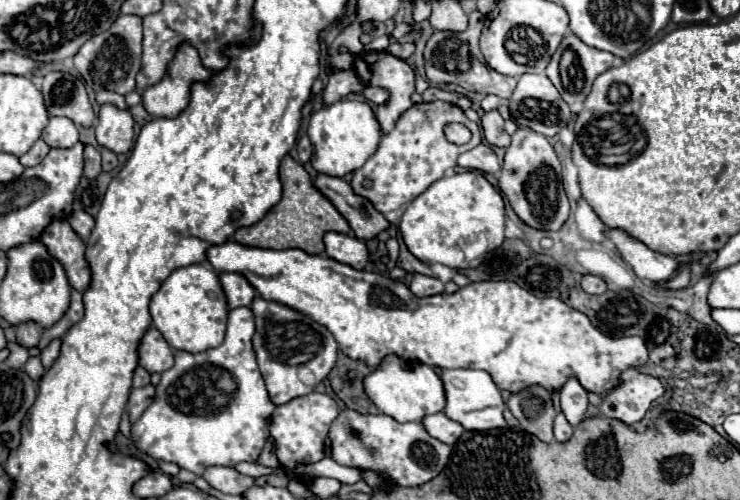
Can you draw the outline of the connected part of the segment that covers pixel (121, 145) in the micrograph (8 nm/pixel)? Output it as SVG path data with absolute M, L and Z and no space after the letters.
M103 105L99 111L95 137L101 147L107 147L115 155L127 155L135 139L131 113L121 111L113 105Z

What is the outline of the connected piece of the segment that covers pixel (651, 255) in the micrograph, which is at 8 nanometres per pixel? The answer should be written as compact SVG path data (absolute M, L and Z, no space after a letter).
M605 229L609 241L613 241L619 257L635 271L635 275L649 283L663 283L677 271L677 259L651 251L645 243L629 237L623 229Z

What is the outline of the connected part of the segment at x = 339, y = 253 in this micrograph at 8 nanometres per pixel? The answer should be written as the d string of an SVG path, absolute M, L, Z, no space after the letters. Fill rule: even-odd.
M329 231L325 233L325 253L339 261L339 263L347 263L353 269L365 269L367 261L369 261L369 251L365 247L365 243L353 235L343 235L343 233L335 233Z

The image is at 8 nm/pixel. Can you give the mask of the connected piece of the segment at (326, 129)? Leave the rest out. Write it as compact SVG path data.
M343 99L327 109L319 109L311 115L307 135L313 143L311 165L315 171L331 177L345 177L365 165L365 161L377 151L381 141L381 129L375 119L373 109L363 101Z

